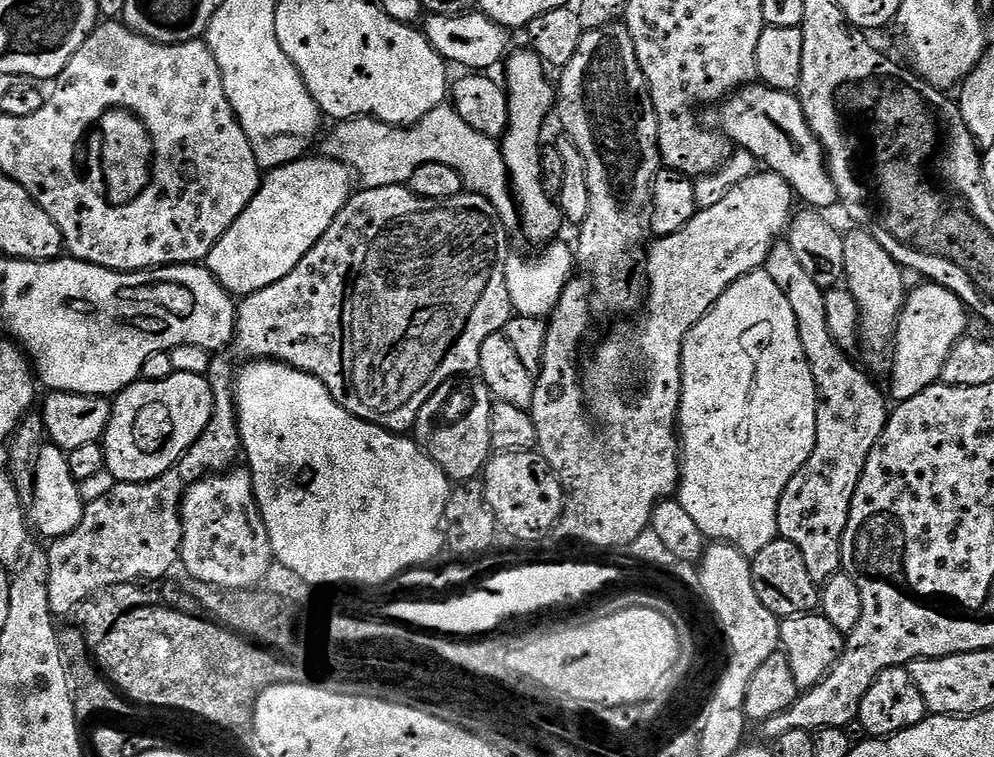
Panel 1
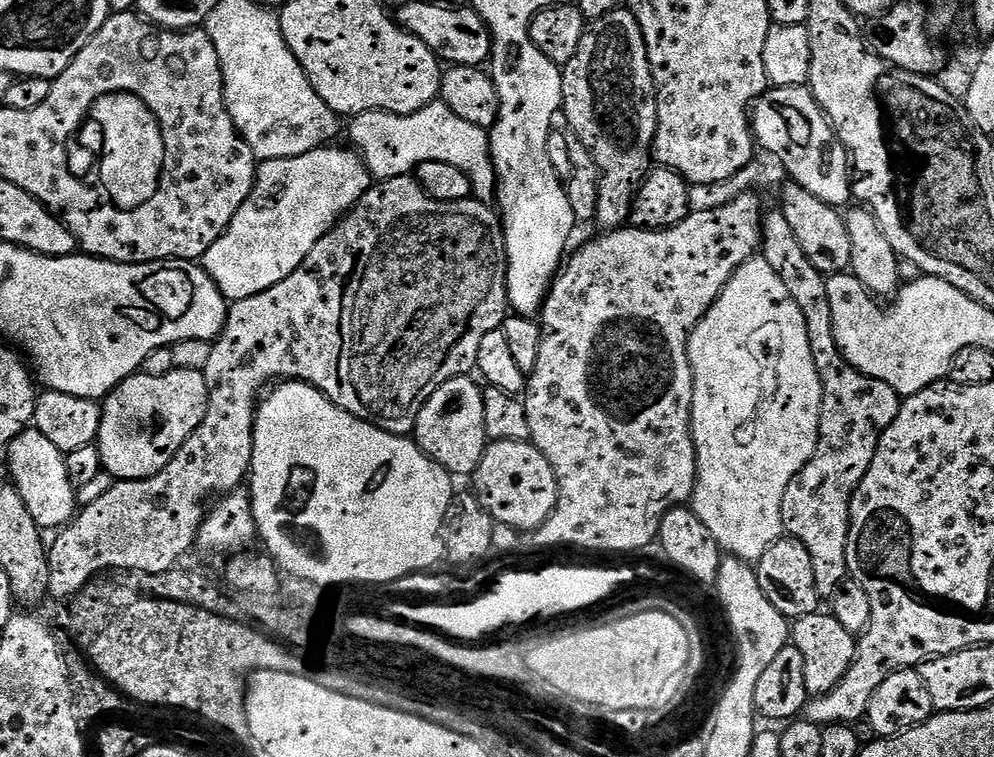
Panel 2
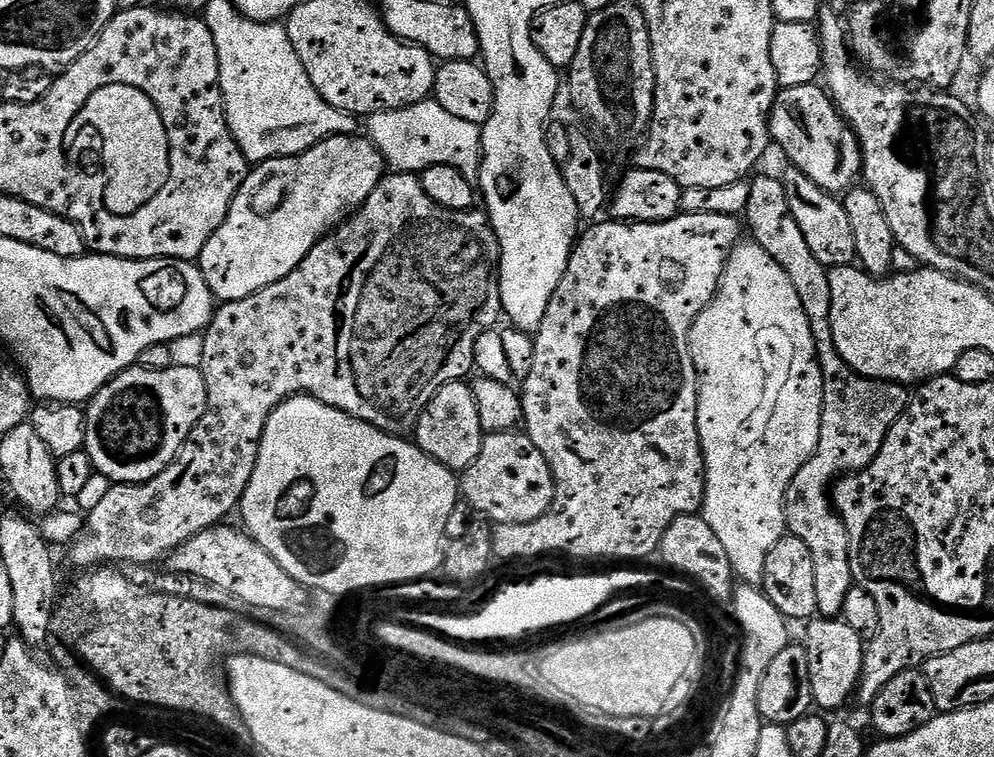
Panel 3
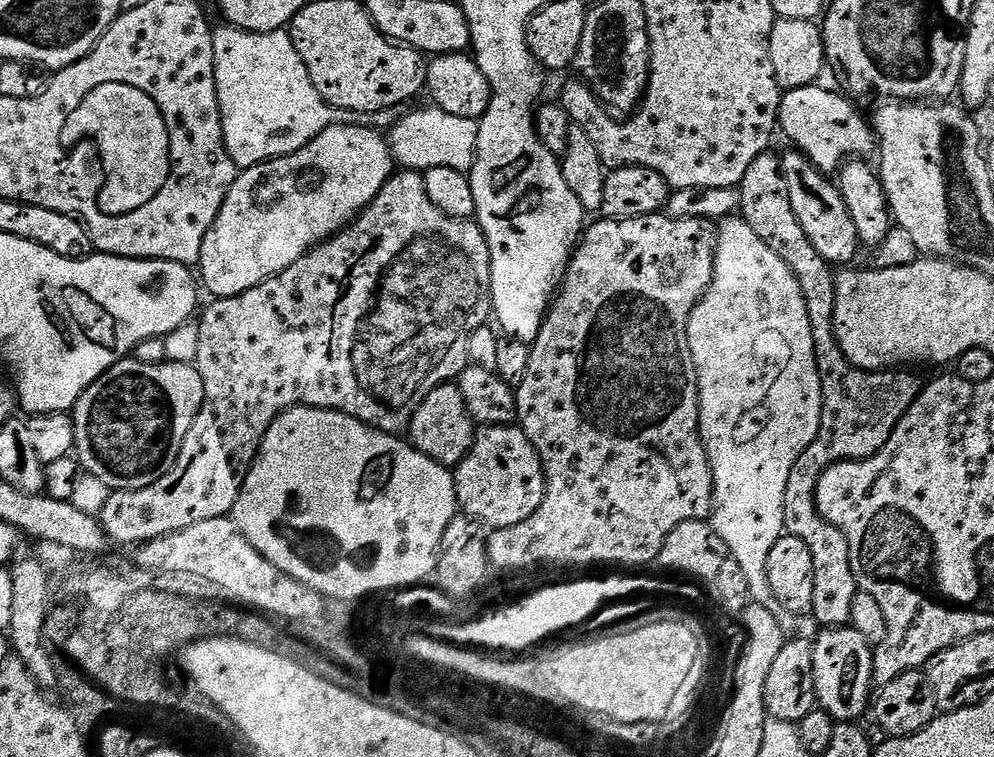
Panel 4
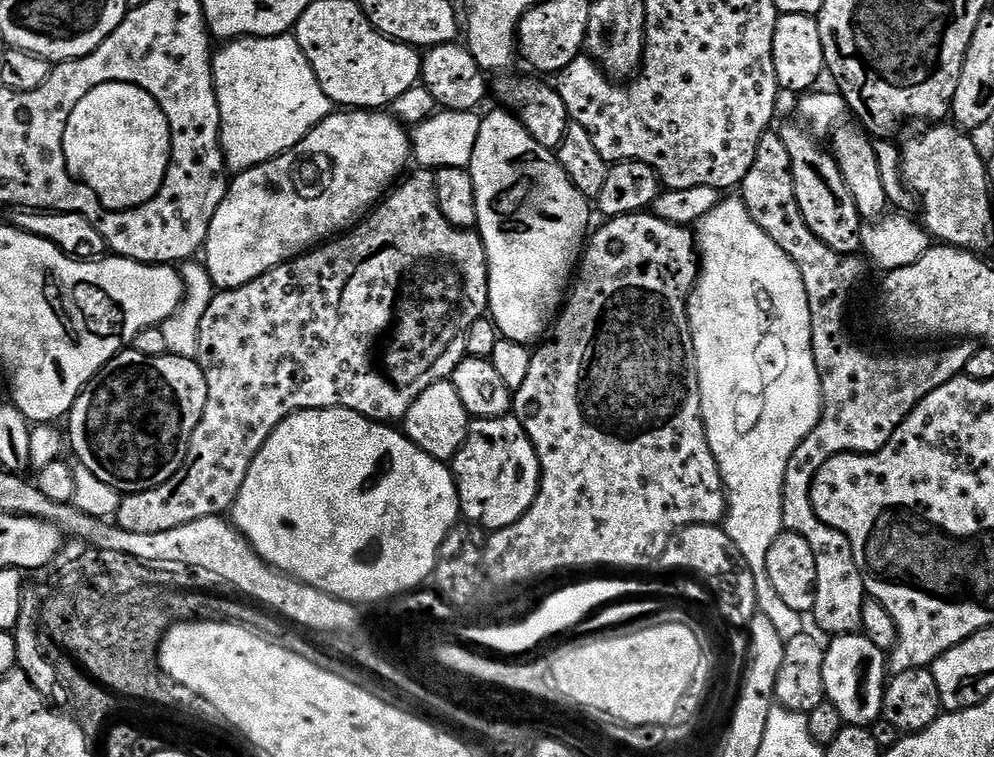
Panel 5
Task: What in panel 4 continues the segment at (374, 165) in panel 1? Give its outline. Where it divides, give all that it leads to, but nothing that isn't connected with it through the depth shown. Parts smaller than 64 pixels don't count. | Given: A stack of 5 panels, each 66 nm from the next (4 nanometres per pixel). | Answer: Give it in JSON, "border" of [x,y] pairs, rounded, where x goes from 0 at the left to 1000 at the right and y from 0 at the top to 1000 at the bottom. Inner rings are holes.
{"border":[[[438,140],[423,143],[406,153],[394,169],[394,210],[406,225],[430,225],[437,219],[453,219],[453,225],[474,229],[479,211],[482,162],[473,156],[460,156]]]}

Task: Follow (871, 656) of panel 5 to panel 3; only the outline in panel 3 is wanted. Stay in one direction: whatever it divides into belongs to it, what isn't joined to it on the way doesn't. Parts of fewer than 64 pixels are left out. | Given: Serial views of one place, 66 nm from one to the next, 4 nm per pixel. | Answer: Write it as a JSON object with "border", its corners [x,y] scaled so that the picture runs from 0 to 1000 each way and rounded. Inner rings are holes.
{"border":[[[818,816],[812,820],[811,830],[813,836],[807,841],[807,849],[815,869],[817,927],[822,937],[837,941],[860,921],[869,878],[871,845],[859,838],[847,816]]]}

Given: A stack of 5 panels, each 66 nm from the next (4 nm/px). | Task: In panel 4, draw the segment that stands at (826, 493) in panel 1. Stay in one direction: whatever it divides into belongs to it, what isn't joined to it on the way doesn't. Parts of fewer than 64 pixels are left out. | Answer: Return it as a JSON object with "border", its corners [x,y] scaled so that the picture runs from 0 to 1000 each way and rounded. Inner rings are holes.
{"border":[[[774,198],[766,203],[763,209],[759,209],[759,214],[755,214],[755,225],[751,225],[751,235],[746,235],[746,240],[742,244],[744,251],[744,273],[742,276],[743,284],[755,299],[755,304],[759,304],[759,309],[763,309],[763,314],[767,314],[767,320],[771,320],[771,325],[775,325],[775,330],[779,330],[779,336],[783,336],[783,341],[787,341],[787,346],[791,346],[791,351],[795,351],[795,357],[799,362],[799,367],[803,367],[803,378],[807,378],[807,394],[811,394],[811,410],[815,415],[815,425],[817,427],[817,440],[819,441],[819,462],[821,464],[821,482],[825,490],[825,503],[827,505],[827,520],[829,530],[827,531],[827,552],[825,554],[825,567],[819,579],[819,584],[815,584],[815,589],[811,589],[811,594],[803,605],[803,610],[799,610],[799,621],[795,621],[795,637],[791,637],[791,663],[789,664],[789,700],[792,707],[802,708],[807,711],[807,716],[811,716],[811,721],[815,721],[815,732],[819,737],[819,801],[816,806],[816,812],[821,814],[821,819],[825,827],[829,830],[847,830],[855,820],[855,804],[859,801],[859,790],[863,781],[861,774],[861,765],[859,764],[859,753],[855,753],[855,721],[851,716],[851,711],[847,705],[847,700],[843,700],[839,695],[835,695],[825,683],[825,676],[821,671],[821,643],[823,642],[823,631],[827,631],[829,622],[840,613],[843,605],[872,605],[883,600],[883,594],[887,594],[887,589],[891,589],[891,584],[895,579],[895,573],[899,573],[899,568],[903,563],[903,557],[911,547],[911,542],[915,542],[918,532],[926,523],[928,511],[928,502],[921,497],[921,490],[918,489],[890,489],[887,491],[872,491],[870,486],[861,486],[849,472],[847,462],[841,456],[841,444],[837,439],[837,416],[839,415],[839,394],[841,392],[841,367],[839,363],[838,350],[834,349],[832,343],[827,341],[827,336],[823,336],[823,330],[819,330],[819,325],[815,320],[815,314],[811,314],[811,304],[807,304],[807,293],[803,293],[803,283],[799,283],[799,272],[795,272],[795,251],[791,251],[791,240],[789,239],[789,229],[785,226],[786,207],[780,206],[780,199]]]}

